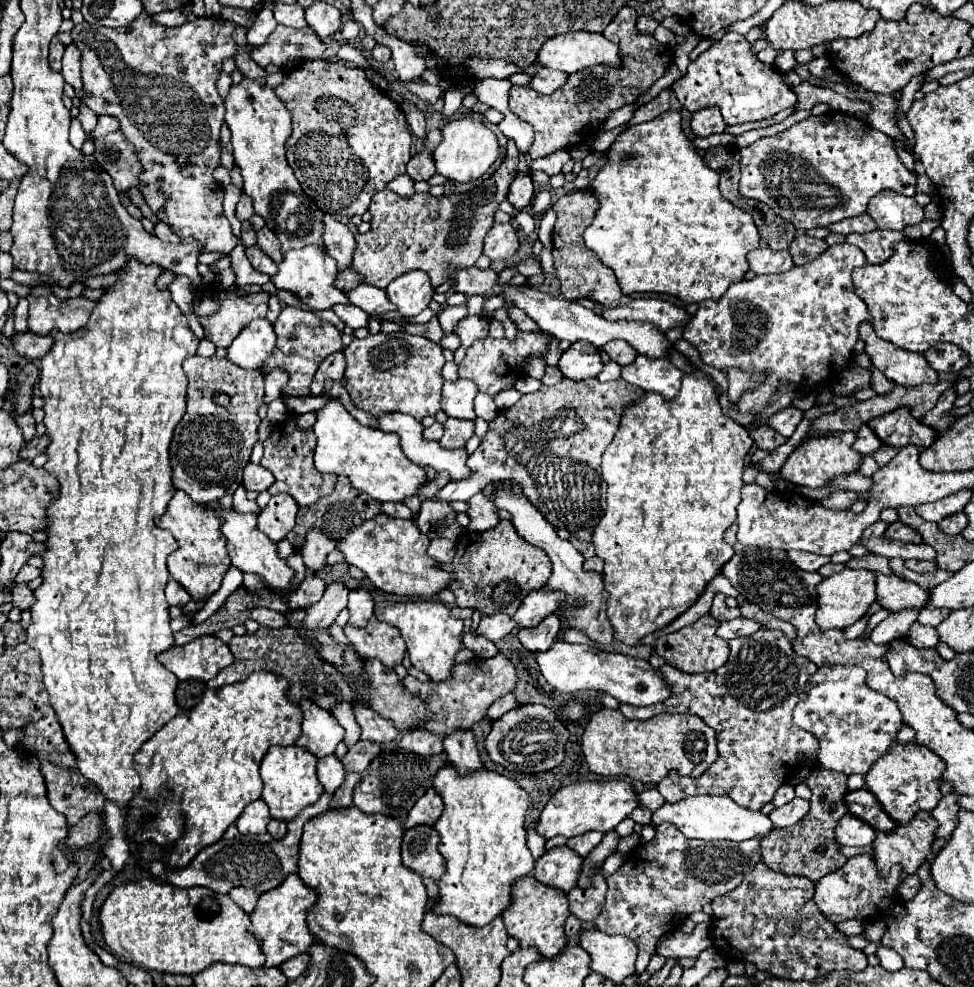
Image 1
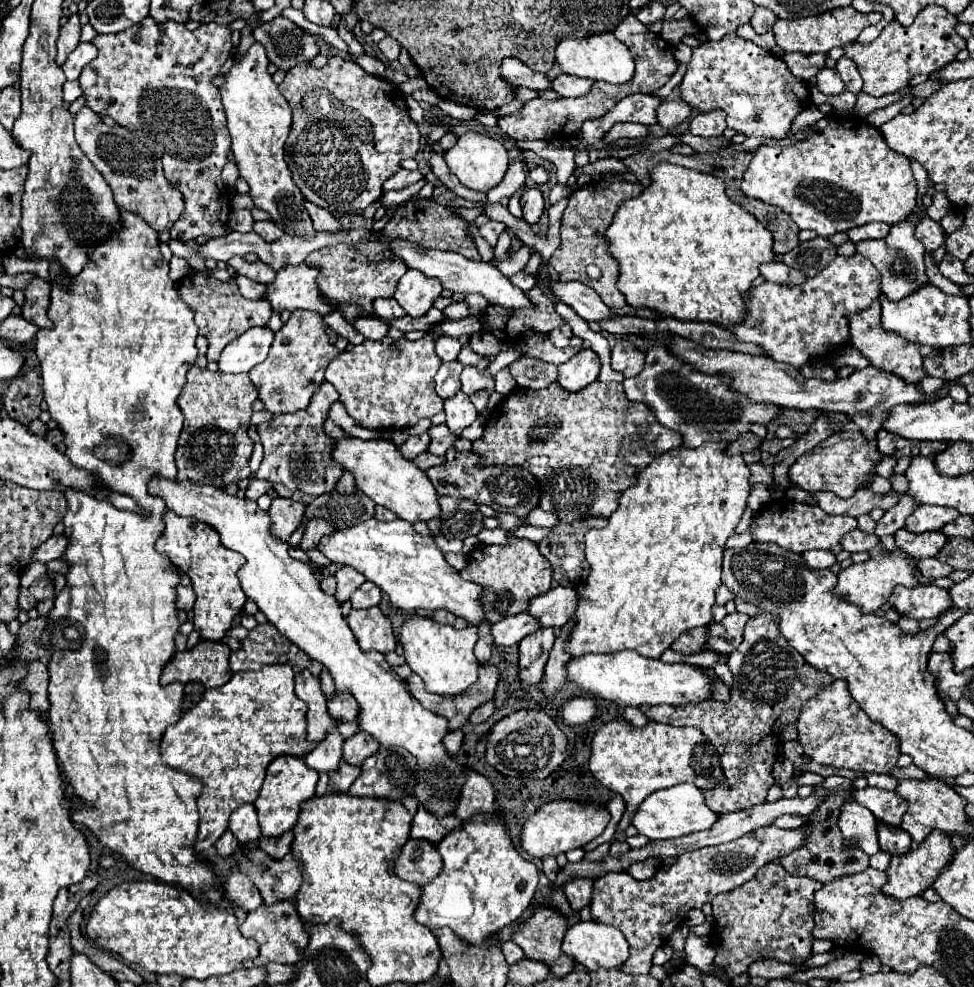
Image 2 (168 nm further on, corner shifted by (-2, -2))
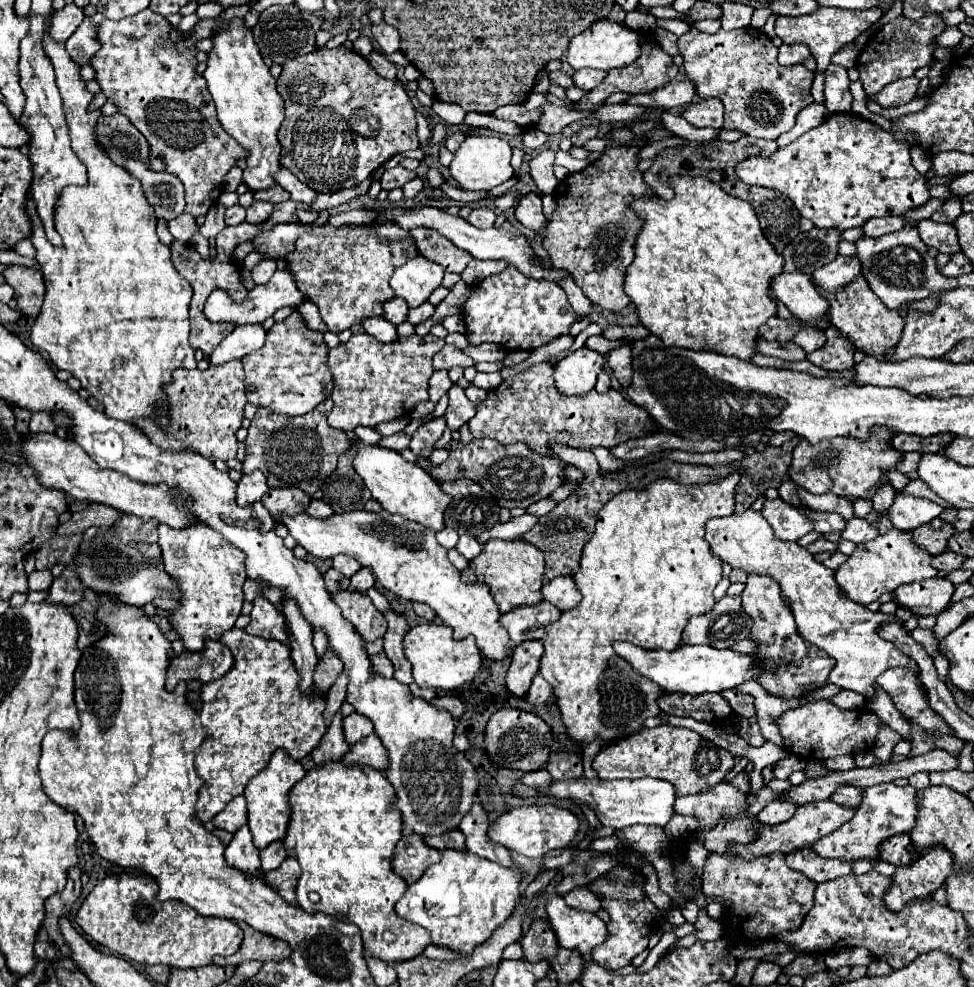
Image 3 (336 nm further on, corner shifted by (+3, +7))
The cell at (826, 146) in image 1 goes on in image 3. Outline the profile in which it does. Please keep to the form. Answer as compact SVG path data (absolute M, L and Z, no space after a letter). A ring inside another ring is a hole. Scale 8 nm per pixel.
M832 114L830 118L824 120L824 124L802 134L796 142L780 148L776 154L768 158L752 156L744 160L742 164L736 166L736 174L746 184L758 184L780 190L794 202L800 216L812 220L814 226L818 228L838 228L838 230L860 228L870 218L902 216L908 210L914 210L932 198L926 174L920 174L912 166L910 146L894 138L894 134L882 130L878 124L858 118L854 114Z

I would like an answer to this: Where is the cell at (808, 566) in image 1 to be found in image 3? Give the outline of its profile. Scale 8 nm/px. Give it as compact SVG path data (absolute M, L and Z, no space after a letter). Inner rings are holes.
M820 538L820 540L812 542L806 550L808 550L810 554L818 554L818 552L836 552L836 548L838 548L838 544L836 544L836 542L830 542L830 540Z

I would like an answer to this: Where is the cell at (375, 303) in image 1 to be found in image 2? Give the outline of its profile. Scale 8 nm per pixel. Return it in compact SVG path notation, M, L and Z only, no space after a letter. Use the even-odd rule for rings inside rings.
M379 297L377 301L373 301L373 311L377 313L377 317L381 317L385 321L391 321L395 317L403 317L405 315L401 305L393 297Z

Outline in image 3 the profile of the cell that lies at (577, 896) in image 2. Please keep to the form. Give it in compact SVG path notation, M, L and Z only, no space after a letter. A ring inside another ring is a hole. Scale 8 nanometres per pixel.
M586 886L584 888L574 888L572 892L568 892L564 896L564 900L568 902L570 908L586 910L586 912L592 912L592 914L598 914L598 910L602 908L598 896L592 896L592 892Z

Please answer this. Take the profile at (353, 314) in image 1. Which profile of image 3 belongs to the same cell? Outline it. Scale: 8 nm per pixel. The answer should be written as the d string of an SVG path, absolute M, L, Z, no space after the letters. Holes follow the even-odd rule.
M368 318L362 322L366 334L378 338L380 342L384 344L390 344L390 342L396 342L400 336L396 332L396 326L390 324L386 318Z

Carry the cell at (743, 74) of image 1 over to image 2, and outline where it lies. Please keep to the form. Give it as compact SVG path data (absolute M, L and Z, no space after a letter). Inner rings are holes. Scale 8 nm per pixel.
M729 33L719 41L705 41L693 49L679 89L683 101L699 113L723 109L729 129L775 139L785 137L793 117L811 105L807 83L797 79L783 59L757 47L753 41L741 39L737 33Z

